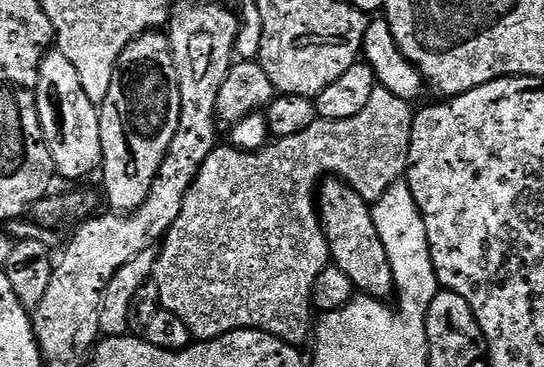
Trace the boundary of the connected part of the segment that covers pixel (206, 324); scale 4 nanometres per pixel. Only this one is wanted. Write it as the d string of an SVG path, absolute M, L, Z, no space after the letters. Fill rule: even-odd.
M377 87L373 91L368 105L359 114L353 115L353 119L337 119L336 121L316 119L313 127L305 127L305 131L301 131L301 135L280 137L264 145L262 149L248 151L234 148L227 143L220 144L209 155L209 159L205 159L197 179L193 179L193 187L189 187L189 195L185 195L185 203L181 203L181 215L177 215L177 223L173 223L173 227L163 238L161 248L158 250L159 258L156 261L154 258L153 284L159 292L160 306L184 321L189 327L192 338L199 341L212 341L215 337L232 333L238 329L259 329L290 345L302 346L302 341L306 337L308 340L313 333L313 317L311 321L313 283L317 283L317 275L321 275L321 271L325 271L332 264L329 243L323 234L323 225L319 222L317 208L319 182L325 177L334 175L345 183L349 183L349 187L353 187L353 191L357 191L357 195L361 195L361 199L365 199L368 203L379 201L381 195L385 195L385 191L389 191L389 187L393 187L396 181L407 172L412 116L413 109L408 102L397 99L397 95L393 95L388 89Z

